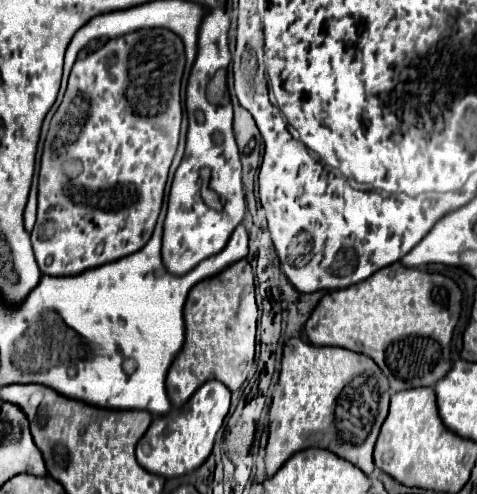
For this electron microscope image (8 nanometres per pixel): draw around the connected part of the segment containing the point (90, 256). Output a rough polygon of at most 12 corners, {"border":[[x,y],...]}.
{"border":[[166,28],[76,60],[32,246],[74,276],[140,250],[182,122]]}

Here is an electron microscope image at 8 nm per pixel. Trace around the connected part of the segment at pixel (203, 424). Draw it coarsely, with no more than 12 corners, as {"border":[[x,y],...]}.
{"border":[[208,380],[194,404],[152,420],[138,464],[164,478],[210,456],[230,390]]}

